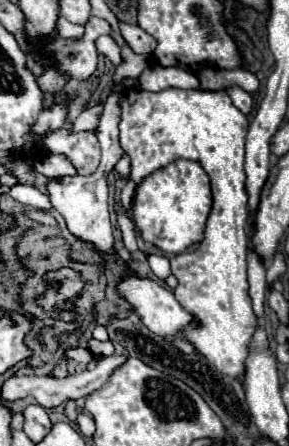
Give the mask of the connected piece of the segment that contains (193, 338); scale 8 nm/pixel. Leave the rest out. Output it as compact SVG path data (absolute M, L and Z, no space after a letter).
M125 89L123 91L123 103L121 103L121 123L119 123L119 141L123 151L131 157L131 181L141 183L147 175L151 175L153 171L165 167L167 163L183 157L183 159L191 159L201 163L201 167L205 169L205 173L211 179L211 193L213 193L213 207L211 213L207 217L207 225L205 225L205 237L199 243L197 249L193 251L185 251L179 253L175 257L171 257L171 273L177 277L179 285L173 289L175 299L183 305L183 309L187 309L187 313L193 315L191 325L183 327L183 337L195 347L195 351L199 351L203 357L207 357L207 361L211 361L211 365L215 365L215 369L219 369L219 373L227 373L229 377L243 377L243 361L247 361L247 345L251 343L251 333L255 333L255 313L251 313L251 297L247 297L247 217L249 217L249 205L247 205L247 189L245 189L245 171L243 171L243 163L245 163L245 137L247 137L247 117L231 103L229 95L225 91L203 91L203 89L165 89L159 93L147 93L147 91L139 91L139 89Z

